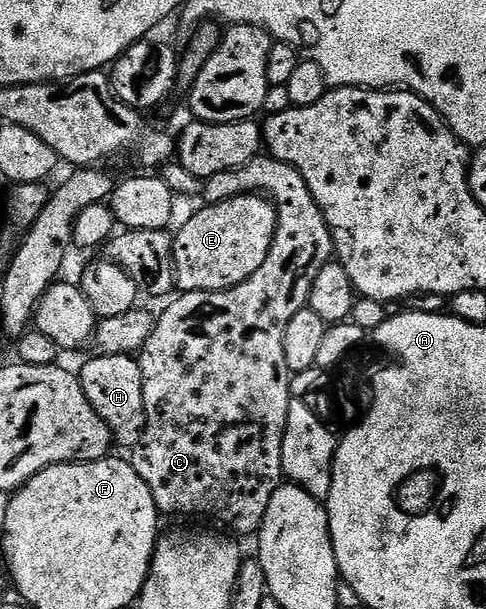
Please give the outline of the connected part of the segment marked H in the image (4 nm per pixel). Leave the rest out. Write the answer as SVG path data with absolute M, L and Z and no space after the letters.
M125 355L92 356L90 360L77 373L85 399L107 425L114 444L124 445L127 451L134 450L145 427L145 391L139 362L134 356Z

